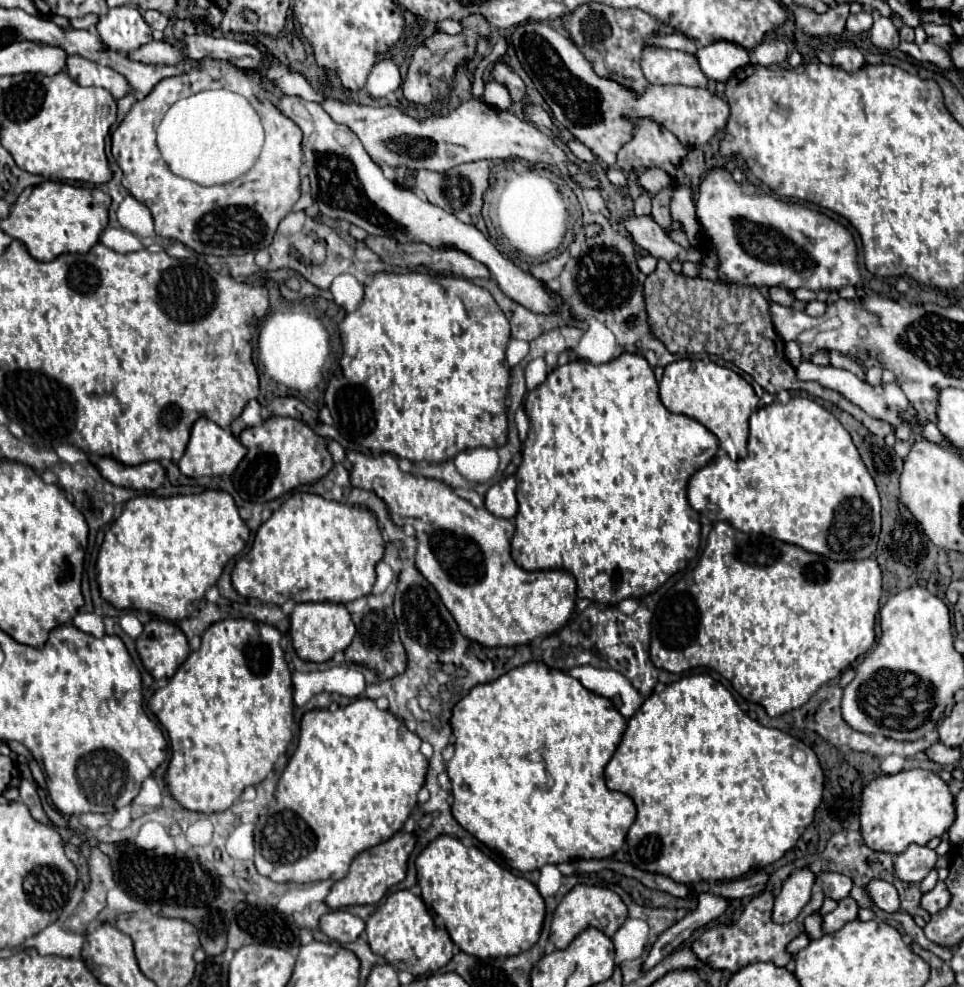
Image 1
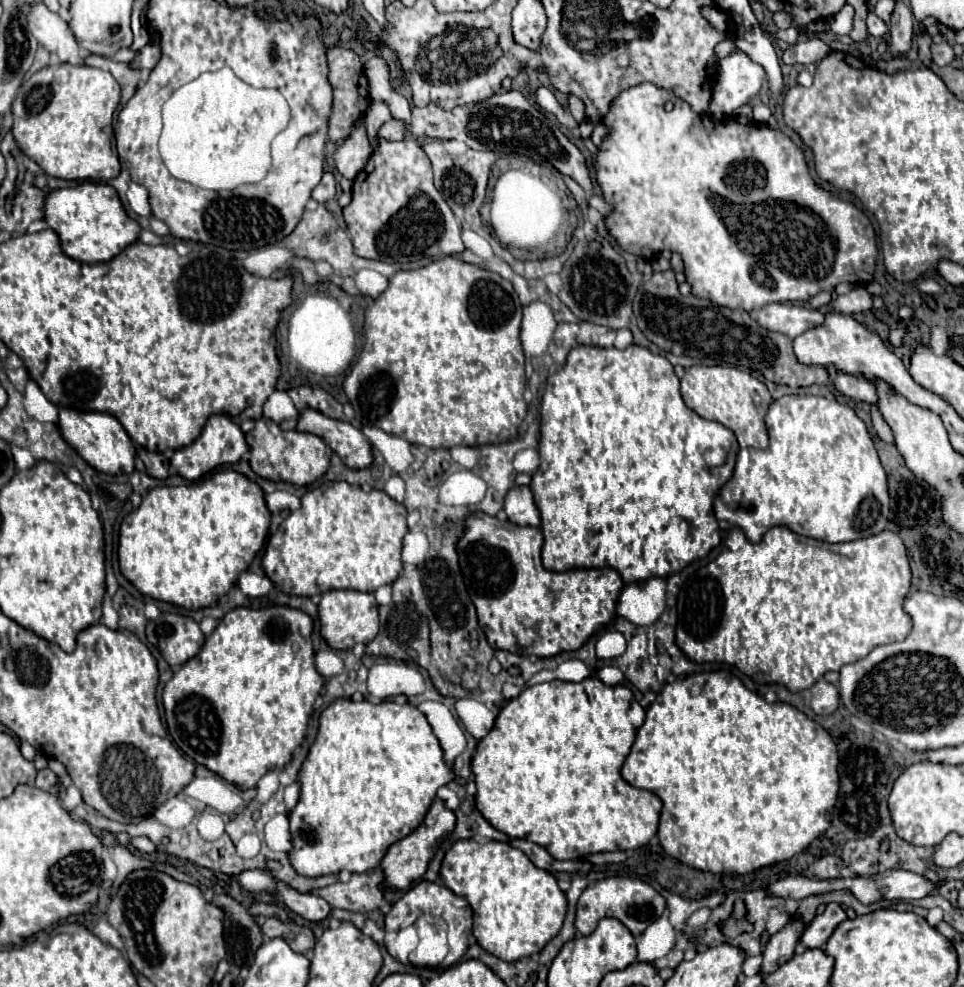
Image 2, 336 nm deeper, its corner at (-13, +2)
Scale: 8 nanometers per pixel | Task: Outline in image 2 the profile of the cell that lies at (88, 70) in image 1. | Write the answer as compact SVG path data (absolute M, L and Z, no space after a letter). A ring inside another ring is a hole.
M44 3L26 5L24 13L28 15L28 27L38 43L54 53L60 63L84 65L84 55L80 53L78 41L70 35L68 23L64 23L56 13L48 11Z

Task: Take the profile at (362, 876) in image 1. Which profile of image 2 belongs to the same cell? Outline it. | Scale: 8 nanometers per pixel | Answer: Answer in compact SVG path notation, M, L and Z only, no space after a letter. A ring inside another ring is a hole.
M436 799L432 803L432 807L428 809L428 815L426 815L424 823L416 831L406 835L406 839L400 839L398 843L388 847L386 855L380 861L380 867L382 867L382 873L384 873L384 881L380 883L380 887L388 889L388 891L400 891L400 889L408 889L414 881L422 879L422 875L426 873L426 867L428 867L428 863L432 859L434 843L440 837L444 837L446 833L450 833L454 829L454 823L456 823L454 813L450 809L446 809L440 799Z

